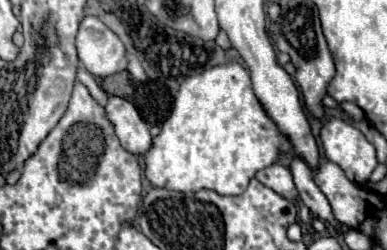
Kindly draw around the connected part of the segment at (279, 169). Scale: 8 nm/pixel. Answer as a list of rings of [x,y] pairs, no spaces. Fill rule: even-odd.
[[[272,164],[268,168],[262,168],[256,174],[256,180],[262,182],[264,186],[272,188],[276,194],[284,196],[290,202],[294,202],[298,198],[298,190],[296,190],[296,186],[292,182],[292,172],[282,164]]]

